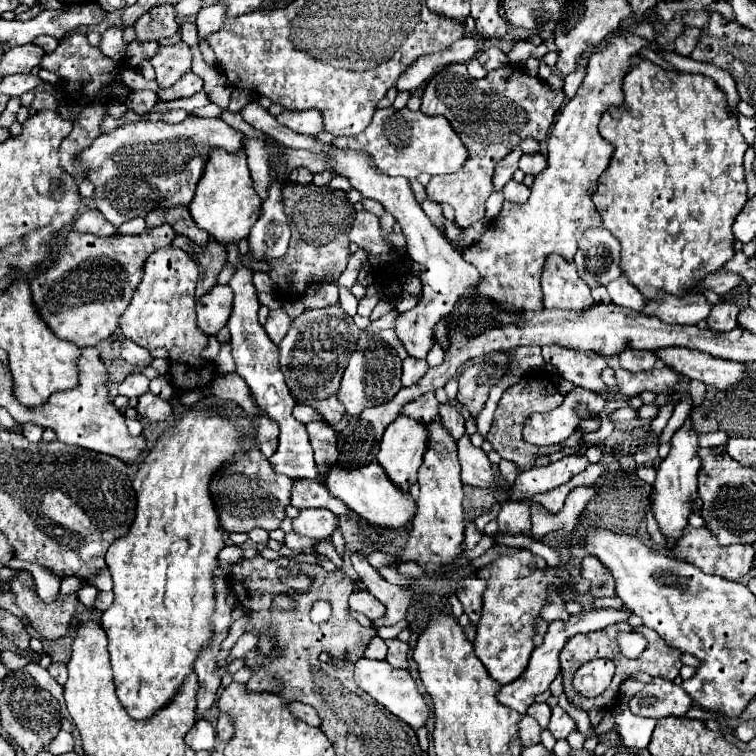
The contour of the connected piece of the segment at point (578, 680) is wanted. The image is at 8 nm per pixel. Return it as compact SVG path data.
M593 659L581 665L573 675L573 691L581 697L597 697L609 687L615 664L607 659Z

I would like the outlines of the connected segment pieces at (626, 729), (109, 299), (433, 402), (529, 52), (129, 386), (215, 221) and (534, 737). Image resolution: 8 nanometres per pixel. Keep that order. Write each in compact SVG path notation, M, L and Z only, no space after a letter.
M625 703L615 707L615 723L619 727L619 733L623 737L623 745L627 747L639 747L645 749L651 741L651 733L655 729L653 719L633 717Z
M159 225L141 235L97 237L73 229L61 233L61 245L53 263L31 277L31 293L39 315L59 339L71 341L77 347L93 347L111 337L143 279L145 259L153 251L169 247L175 235L177 233L169 225Z
M425 393L417 397L399 411L399 415L407 415L411 419L417 419L419 423L429 423L431 419L437 417L437 413L439 413L439 401L435 399L433 393Z
M517 41L513 45L513 51L509 53L509 59L511 61L527 61L529 57L535 57L535 59L543 59L547 55L549 49L537 49L535 45L527 43L527 41Z
M131 373L121 385L119 385L119 395L125 395L129 399L141 397L149 391L149 379L141 373Z
M211 149L209 159L205 163L201 181L197 183L195 197L189 203L189 211L197 227L205 229L209 235L213 235L221 245L241 241L249 235L251 227L255 225L259 217L261 199L253 189L253 179L247 167L245 153L237 151L225 151L225 149Z
M523 715L521 719L521 741L523 741L523 747L531 747L531 745L537 745L541 741L541 727L535 723L533 717L529 715Z

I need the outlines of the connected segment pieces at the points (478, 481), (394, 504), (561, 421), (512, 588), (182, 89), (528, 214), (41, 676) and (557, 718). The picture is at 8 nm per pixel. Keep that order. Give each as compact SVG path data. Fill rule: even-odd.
M469 435L457 439L459 447L459 461L461 461L461 481L473 487L491 489L495 485L495 475L489 467L487 453L479 447L473 447Z
M377 461L367 463L363 467L357 467L357 469L343 469L335 463L329 467L329 471L325 475L325 487L331 493L331 497L343 501L351 511L355 511L359 517L363 517L365 521L369 521L373 525L381 525L381 527L389 527L389 529L401 529L415 515L413 497L409 493L397 489L389 481L389 477L379 467Z
M575 387L571 393L565 395L563 403L557 409L543 415L539 413L529 415L529 419L523 423L523 439L539 447L565 441L579 425L579 417L573 413L577 403L587 405L587 411L601 411L607 401L599 393L591 393L587 389Z
M519 549L517 553L499 555L489 565L483 565L477 571L477 577L485 579L487 591L483 593L483 611L477 623L473 649L481 663L487 667L489 675L501 685L515 681L525 671L529 655L535 649L535 625L547 601L547 593L549 589L561 593L567 583L567 579L559 577L549 567L531 567L531 563L533 553L529 549Z
M189 73L189 75L183 75L173 87L159 89L159 99L161 101L173 101L173 99L181 99L181 97L193 97L201 89L203 89L201 77L197 77L195 73Z
M655 7L641 17L631 13L629 19L623 21L609 37L607 47L589 57L587 73L577 95L563 105L549 133L547 169L535 177L529 201L521 205L505 201L499 217L487 225L481 239L463 251L465 259L469 259L469 263L473 263L473 267L481 273L481 291L487 297L495 299L509 311L541 311L543 295L540 280L545 257L549 253L559 253L565 259L573 259L583 231L589 227L601 227L601 217L595 211L591 197L597 191L597 179L611 161L613 145L599 135L599 119L609 107L623 105L623 75L629 73L631 59L641 55L641 49L647 47L655 53L675 51L675 39L685 31L683 15L685 11L677 13L669 23L661 23ZM643 21L653 23L655 41L647 41L629 31L635 23Z
M29 663L29 665L25 667L25 671L29 671L29 673L35 677L35 681L37 681L43 689L47 689L55 699L59 699L59 697L63 695L63 687L47 673L47 669L39 667L37 663Z
M557 705L557 707L551 709L551 721L549 721L547 729L549 729L557 739L565 739L565 737L575 729L575 721Z

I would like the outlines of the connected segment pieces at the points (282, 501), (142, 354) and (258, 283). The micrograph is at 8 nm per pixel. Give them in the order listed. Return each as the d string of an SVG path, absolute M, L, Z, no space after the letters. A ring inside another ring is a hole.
M253 447L237 463L225 465L215 473L211 481L211 493L217 505L221 527L227 533L249 533L255 527L265 531L277 529L285 519L285 509L291 503L293 481L285 475L277 475L265 455Z
M123 339L121 341L121 357L127 363L135 365L135 367L149 367L151 361L153 361L153 357L151 357L151 353L147 349L139 347L137 343L133 343L129 339Z
M259 271L253 273L253 285L257 291L267 291L267 293L273 291L273 281L267 273L259 273Z

